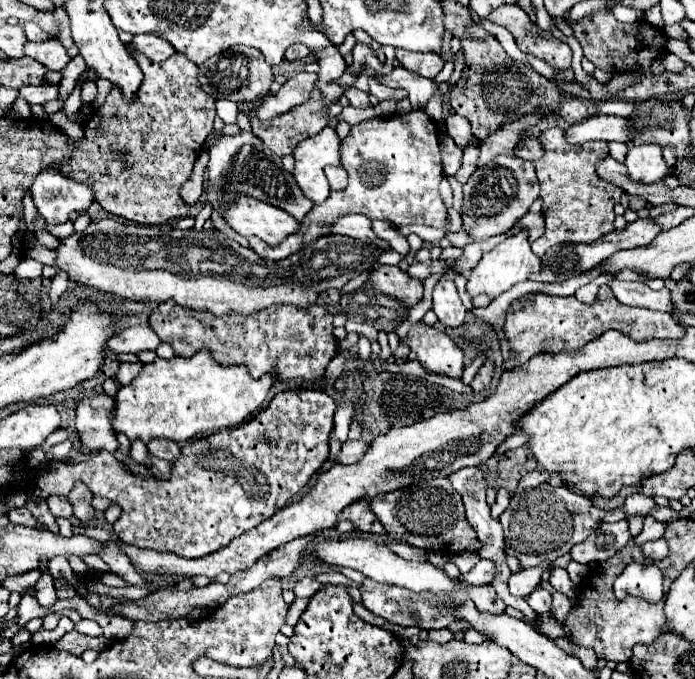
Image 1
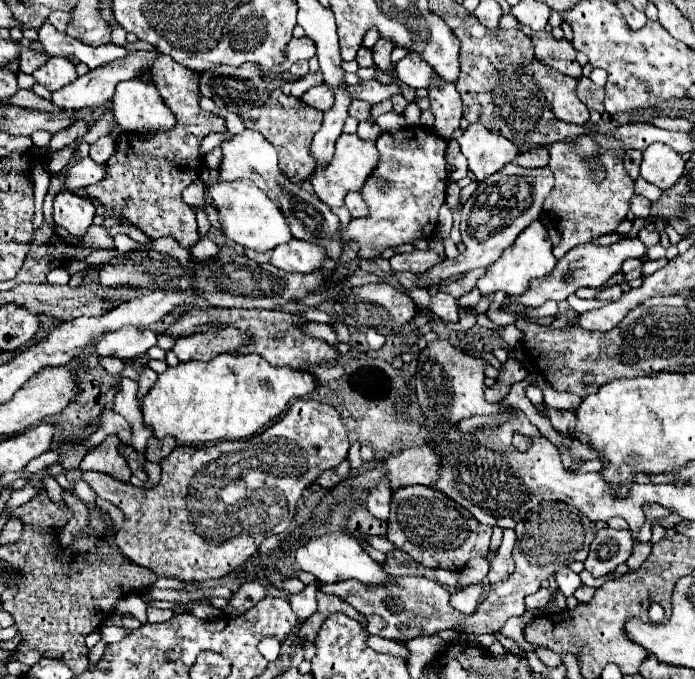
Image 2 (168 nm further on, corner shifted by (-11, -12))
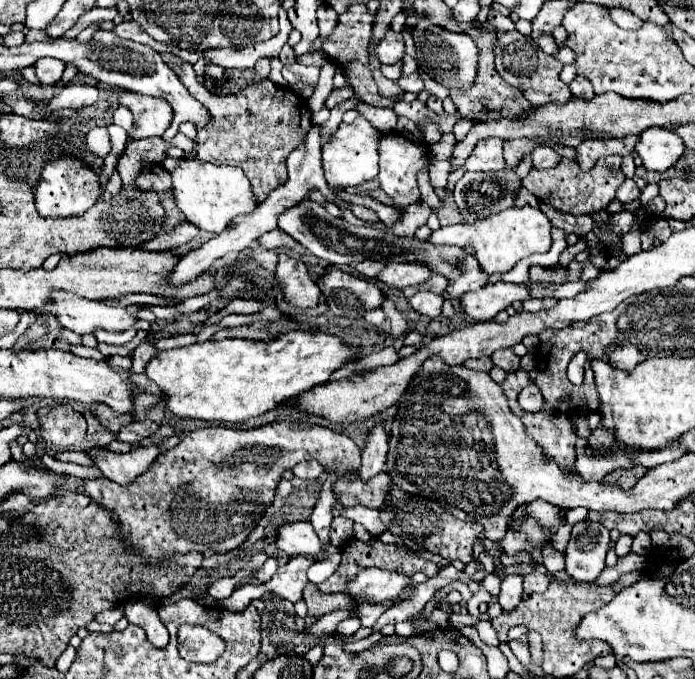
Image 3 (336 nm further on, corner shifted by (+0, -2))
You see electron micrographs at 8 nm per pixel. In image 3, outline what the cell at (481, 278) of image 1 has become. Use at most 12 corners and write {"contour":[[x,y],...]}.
{"contour":[[532,206],[432,232],[472,246],[480,268],[510,272],[550,250],[552,224]]}

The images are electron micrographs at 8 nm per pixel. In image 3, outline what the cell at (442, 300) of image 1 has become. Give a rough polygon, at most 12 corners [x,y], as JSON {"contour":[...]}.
{"contour":[[420,290],[410,306],[426,318],[442,314],[442,296]]}

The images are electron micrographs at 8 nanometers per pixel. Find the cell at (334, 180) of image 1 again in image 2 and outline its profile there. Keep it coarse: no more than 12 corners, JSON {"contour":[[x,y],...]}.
{"contour":[[349,192],[345,206],[353,218],[365,218],[369,214],[361,192]]}

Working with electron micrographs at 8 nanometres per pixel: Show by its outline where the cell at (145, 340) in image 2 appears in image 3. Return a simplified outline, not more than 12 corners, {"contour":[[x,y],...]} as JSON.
{"contour":[[66,292],[52,310],[80,336],[126,332],[138,322],[128,308],[106,306]]}

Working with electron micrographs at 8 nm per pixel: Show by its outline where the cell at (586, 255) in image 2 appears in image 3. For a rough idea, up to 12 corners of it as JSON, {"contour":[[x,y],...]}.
{"contour":[[494,282],[464,294],[460,304],[478,322],[516,300],[532,298],[530,282]]}

